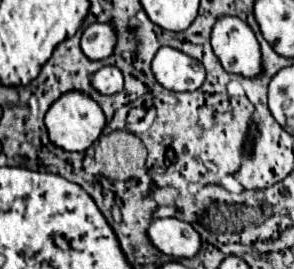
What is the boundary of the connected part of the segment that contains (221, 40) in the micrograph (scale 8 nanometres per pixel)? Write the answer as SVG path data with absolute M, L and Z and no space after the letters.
M220 16L216 20L212 48L226 72L242 76L260 72L260 44L252 28L238 16Z

